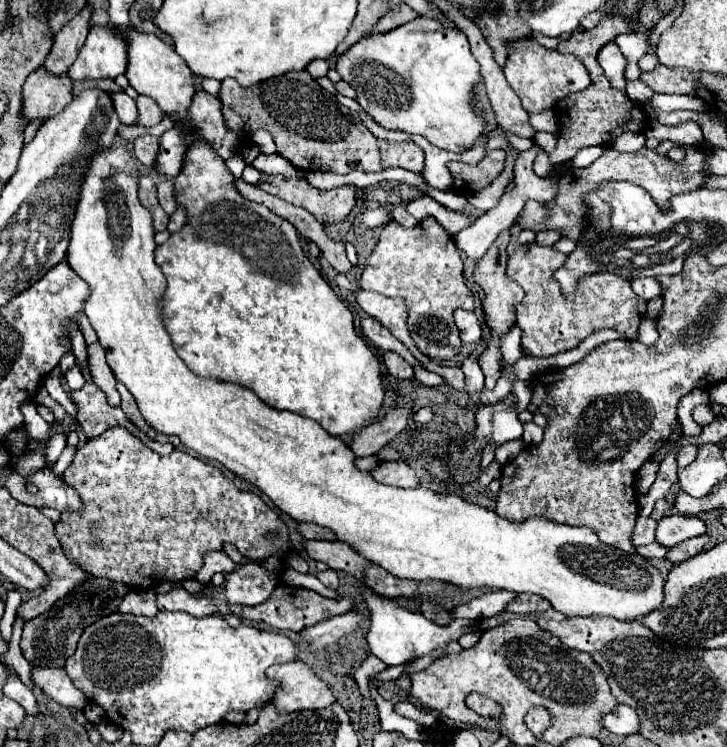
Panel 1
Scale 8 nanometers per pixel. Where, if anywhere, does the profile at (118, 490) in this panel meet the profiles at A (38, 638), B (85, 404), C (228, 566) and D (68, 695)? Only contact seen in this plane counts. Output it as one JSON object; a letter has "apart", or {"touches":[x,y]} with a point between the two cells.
{"A":{"touches":[112,579]},"B":{"touches":[133,436]},"C":{"touches":[203,560]},"D":"apart"}

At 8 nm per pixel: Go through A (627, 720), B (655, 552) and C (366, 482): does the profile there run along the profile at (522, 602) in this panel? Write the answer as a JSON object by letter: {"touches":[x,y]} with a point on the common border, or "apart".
{"A":"apart","B":"apart","C":{"touches":[536,594]}}

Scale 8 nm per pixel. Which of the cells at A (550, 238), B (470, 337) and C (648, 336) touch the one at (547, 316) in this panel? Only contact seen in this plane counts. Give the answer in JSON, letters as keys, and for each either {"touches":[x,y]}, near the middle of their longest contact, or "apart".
{"A":{"touches":[542,245]},"B":"apart","C":{"touches":[638,327]}}

